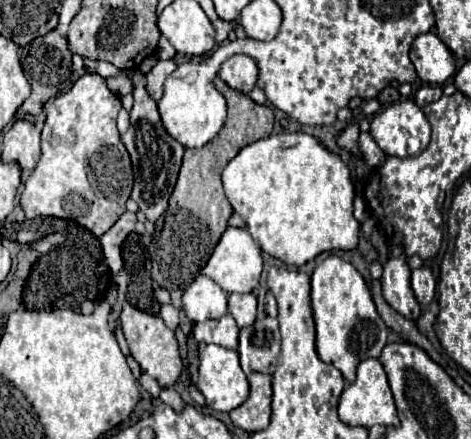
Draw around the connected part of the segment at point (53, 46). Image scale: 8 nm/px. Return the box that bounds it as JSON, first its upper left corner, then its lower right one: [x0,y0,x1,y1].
[21,31,67,115]

